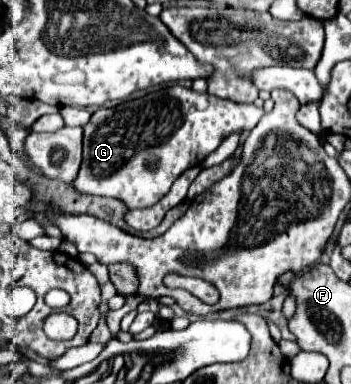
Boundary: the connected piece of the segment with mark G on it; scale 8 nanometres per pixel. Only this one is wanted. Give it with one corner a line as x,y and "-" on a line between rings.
179,84
109,110
95,110
83,126
83,164
73,186
83,194
117,198
129,210
149,208
169,192
177,176
201,164
225,136
255,128
263,112
255,104
229,104

